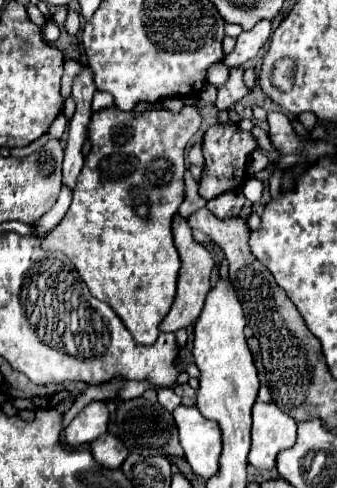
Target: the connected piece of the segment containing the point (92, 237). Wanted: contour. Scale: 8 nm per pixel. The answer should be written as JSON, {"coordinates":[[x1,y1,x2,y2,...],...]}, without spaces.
{"coordinates":[[185,106,183,112,179,114,171,114,167,110,153,110,153,112,145,112,145,114,139,114,139,116,133,116,131,112,121,112,121,110,101,110,101,112,93,112,93,118,91,118,91,132,89,132,89,140,91,140,91,152,89,156,85,158,85,166,77,178,77,184,75,184,75,190,73,190,73,202,65,214,65,218,49,232,41,238,41,248,43,250,61,250,77,268,79,276,83,278,83,282,87,284,89,292,99,298,101,302,107,302,115,314,123,320,123,324,127,326,127,330,131,332,131,336,135,338,135,342,139,344,153,344,159,336,159,324,161,320,167,316,171,304,173,304,173,298,175,298,175,284,177,284,177,272,181,268,181,262,179,262,179,254,173,246,173,234,171,234,171,220,173,220,173,214,179,210,181,202,183,202,183,172,185,172,185,148,187,144,193,140,195,132,199,130,199,124,201,124,201,116,197,106]]}

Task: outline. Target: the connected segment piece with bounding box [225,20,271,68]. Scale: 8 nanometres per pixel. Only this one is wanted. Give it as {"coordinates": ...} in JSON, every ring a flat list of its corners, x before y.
{"coordinates":[[261,20,259,24,255,24,255,28,241,32,241,36,237,38,235,50,233,50,233,54,229,54,225,58,225,64,233,68,233,66,241,66,247,60,251,60,253,56,257,56,257,52,267,42,269,34,271,34,271,22,269,20]]}

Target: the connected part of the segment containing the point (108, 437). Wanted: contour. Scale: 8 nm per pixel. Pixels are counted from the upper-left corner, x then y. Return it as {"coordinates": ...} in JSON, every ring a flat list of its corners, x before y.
{"coordinates":[[103,434,91,444,91,454,99,466,115,470,127,458,127,448,113,434]]}

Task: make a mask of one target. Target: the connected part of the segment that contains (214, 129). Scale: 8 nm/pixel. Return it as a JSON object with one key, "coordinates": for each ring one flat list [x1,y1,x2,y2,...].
{"coordinates":[[233,122,229,124,217,124,211,126,205,132,203,138,203,156,205,156,205,168,201,174,201,184,199,184,199,196,205,200,213,200,229,190,235,190,245,184,247,180,247,164,251,154,257,148,257,140,253,138,251,132,239,132]]}

